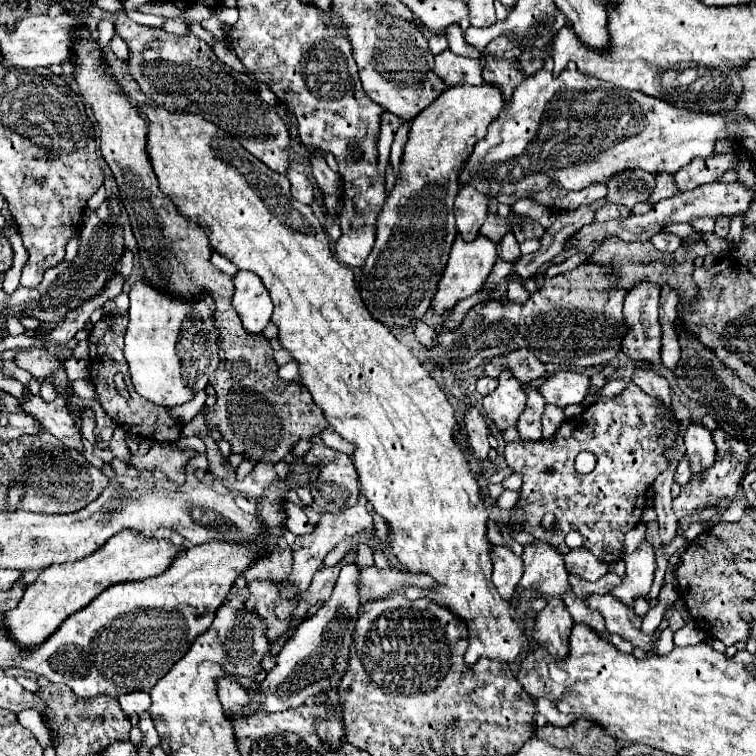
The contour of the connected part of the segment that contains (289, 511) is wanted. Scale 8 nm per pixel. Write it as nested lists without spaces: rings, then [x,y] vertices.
[[[287,502],[287,504],[285,504],[285,514],[287,514],[285,526],[287,526],[287,530],[291,530],[295,536],[303,536],[303,534],[309,534],[309,532],[313,530],[313,526],[309,524],[305,512],[303,512],[299,506],[295,506],[293,502]]]

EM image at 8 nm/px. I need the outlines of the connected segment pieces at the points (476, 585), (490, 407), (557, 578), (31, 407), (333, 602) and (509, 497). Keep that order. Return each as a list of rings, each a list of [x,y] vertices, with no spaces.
[[[151,104],[137,106],[137,110],[147,122],[147,154],[161,192],[171,198],[181,216],[203,226],[215,252],[231,260],[239,270],[251,270],[261,278],[275,306],[271,322],[279,330],[277,338],[281,346],[291,352],[291,360],[299,364],[301,384],[309,390],[315,404],[323,408],[331,428],[357,446],[351,458],[359,474],[361,490],[373,510],[389,522],[391,552],[407,572],[429,574],[435,586],[439,586],[407,586],[405,594],[413,600],[429,598],[449,608],[467,624],[467,666],[479,658],[515,662],[521,654],[531,652],[521,616],[509,602],[501,600],[491,582],[493,560],[489,556],[491,542],[487,540],[487,506],[465,456],[455,444],[453,426],[457,422],[453,408],[415,352],[393,336],[387,326],[371,318],[353,282],[353,272],[333,258],[325,228],[311,206],[299,204],[291,196],[287,176],[271,172],[271,168],[251,156],[239,140],[213,122],[197,114],[171,112]]]
[[[503,372],[495,392],[483,398],[481,412],[495,430],[503,432],[517,424],[519,414],[525,410],[525,402],[527,394],[521,390],[519,380],[515,380],[511,372]]]
[[[535,540],[533,544],[527,544],[523,550],[523,564],[525,572],[519,582],[519,594],[523,596],[523,590],[537,588],[543,594],[563,598],[563,594],[569,588],[567,572],[563,564],[563,556],[547,542]]]
[[[29,394],[29,398],[21,402],[21,408],[35,416],[43,424],[43,428],[57,440],[61,440],[67,448],[73,448],[77,452],[85,450],[79,426],[75,424],[67,408],[63,408],[63,396],[57,396],[55,402],[43,402],[41,396]]]
[[[355,564],[341,566],[337,586],[333,588],[331,598],[315,612],[311,618],[303,620],[295,634],[287,640],[283,650],[275,656],[275,666],[267,672],[265,680],[253,688],[249,704],[243,708],[243,720],[253,716],[257,710],[263,712],[281,712],[305,704],[305,700],[329,686],[341,682],[341,676],[347,672],[351,634],[357,624],[359,594],[357,594],[359,568]]]
[[[505,490],[499,498],[497,498],[497,504],[501,509],[511,510],[513,509],[516,504],[517,500],[519,499],[520,490],[512,491],[512,490]]]

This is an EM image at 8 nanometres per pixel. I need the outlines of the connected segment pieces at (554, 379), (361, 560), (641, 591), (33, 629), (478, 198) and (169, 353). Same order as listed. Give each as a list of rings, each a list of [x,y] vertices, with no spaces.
[[[557,372],[551,374],[546,382],[538,388],[547,404],[559,408],[581,404],[589,390],[589,378],[583,372]]]
[[[360,544],[358,547],[358,556],[355,563],[361,569],[371,567],[374,565],[372,549],[365,544]]]
[[[645,540],[637,548],[637,552],[625,556],[625,576],[621,586],[615,586],[609,594],[615,596],[625,606],[633,608],[637,598],[649,594],[653,586],[653,572],[655,572],[655,552],[653,546]]]
[[[123,530],[107,540],[101,550],[83,560],[51,564],[49,568],[41,570],[39,576],[31,584],[27,584],[19,604],[3,614],[3,626],[13,642],[17,642],[23,650],[33,650],[43,644],[47,636],[51,636],[71,614],[79,612],[91,600],[95,600],[105,588],[117,582],[143,580],[165,572],[167,564],[171,564],[171,560],[175,558],[175,552],[181,550],[171,546],[169,542],[159,542],[155,538],[145,538],[137,532]]]
[[[463,184],[455,198],[457,232],[463,240],[475,240],[481,224],[487,218],[487,196],[477,192],[471,184]]]
[[[135,282],[129,292],[129,326],[125,334],[125,360],[137,394],[153,404],[189,402],[209,382],[219,364],[217,332],[213,326],[213,300],[203,296],[197,302],[175,300],[147,282]]]

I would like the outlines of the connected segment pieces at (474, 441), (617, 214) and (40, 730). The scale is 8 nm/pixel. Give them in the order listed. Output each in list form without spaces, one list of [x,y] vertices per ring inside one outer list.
[[[471,408],[465,414],[465,428],[467,428],[467,436],[469,436],[469,446],[471,452],[479,458],[485,460],[487,452],[489,452],[489,442],[487,442],[487,424],[479,412],[479,408]]]
[[[605,204],[605,206],[601,206],[597,212],[595,212],[595,220],[599,220],[599,222],[605,222],[605,220],[613,220],[613,218],[627,218],[631,212],[625,208],[625,206],[609,206],[609,204]]]
[[[23,710],[17,716],[19,716],[19,722],[35,734],[35,738],[39,740],[39,744],[43,744],[43,736],[49,736],[49,732],[47,732],[47,728],[41,722],[39,712],[37,710]]]

